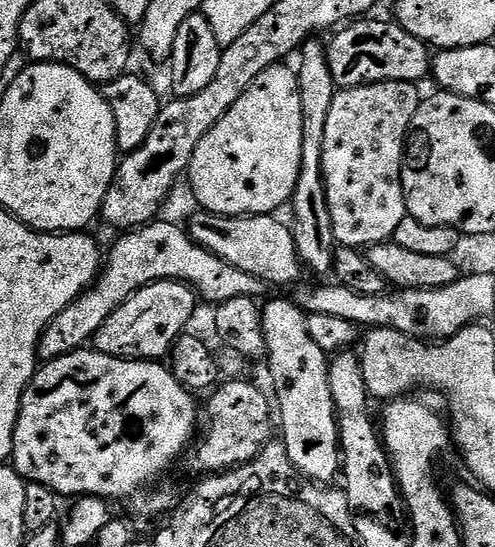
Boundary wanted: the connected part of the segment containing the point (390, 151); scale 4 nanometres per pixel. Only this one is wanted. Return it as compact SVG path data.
M389 81L364 87L336 90L325 124L325 149L321 153L325 197L329 197L329 217L333 217L335 241L341 247L370 249L394 240L397 225L408 219L403 192L403 161L407 133L421 102L420 88L414 83Z

